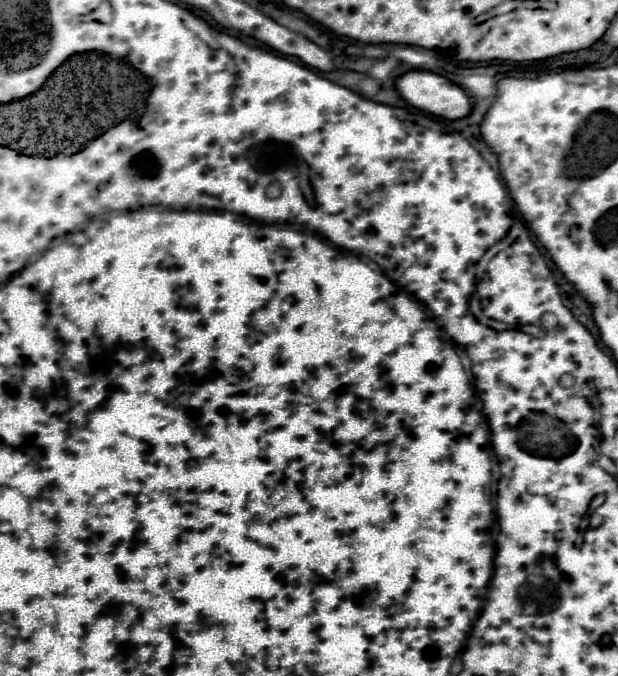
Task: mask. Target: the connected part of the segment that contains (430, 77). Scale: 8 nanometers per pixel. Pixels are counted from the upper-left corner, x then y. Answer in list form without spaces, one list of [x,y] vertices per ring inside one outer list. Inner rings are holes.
[[[410,71],[396,81],[400,95],[416,109],[450,121],[472,113],[472,101],[462,87],[430,71]]]

